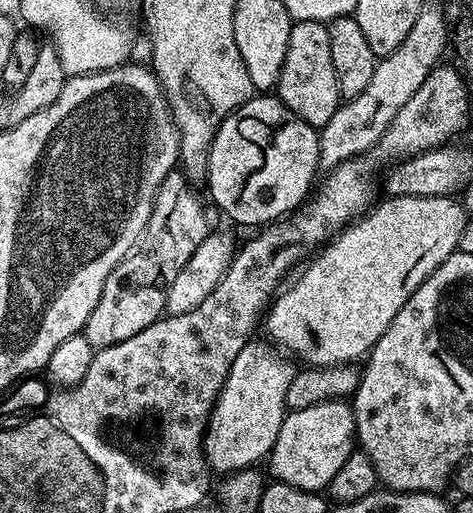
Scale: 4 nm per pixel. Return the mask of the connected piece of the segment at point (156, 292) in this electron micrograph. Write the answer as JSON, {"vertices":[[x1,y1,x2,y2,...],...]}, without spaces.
{"vertices":[[177,168,159,184,153,198,153,211,140,242,113,269,111,276,107,276,99,304,95,304,95,312,87,316,83,333,97,350,131,340,131,336,143,332,143,328,166,313,169,289,171,284,175,284,175,276,183,272,183,264,195,256,195,248,199,248,211,232,211,225,192,189,189,179]]}

